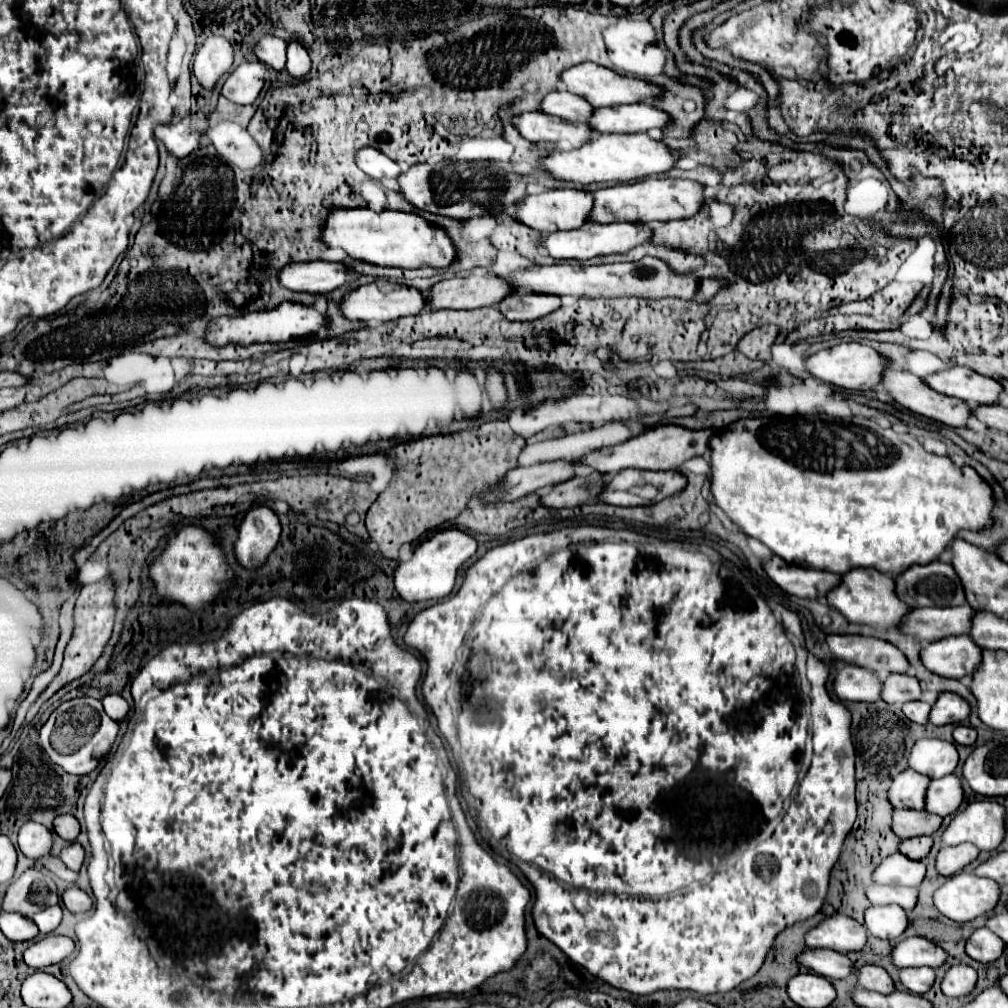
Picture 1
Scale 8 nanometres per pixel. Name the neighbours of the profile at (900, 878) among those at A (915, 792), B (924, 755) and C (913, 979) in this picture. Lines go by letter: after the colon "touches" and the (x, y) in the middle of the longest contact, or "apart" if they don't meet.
A: apart
B: apart
C: apart

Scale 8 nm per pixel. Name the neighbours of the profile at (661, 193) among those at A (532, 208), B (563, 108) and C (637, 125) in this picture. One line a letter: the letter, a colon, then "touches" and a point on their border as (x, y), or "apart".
A: touches (591, 207)
B: apart
C: apart

